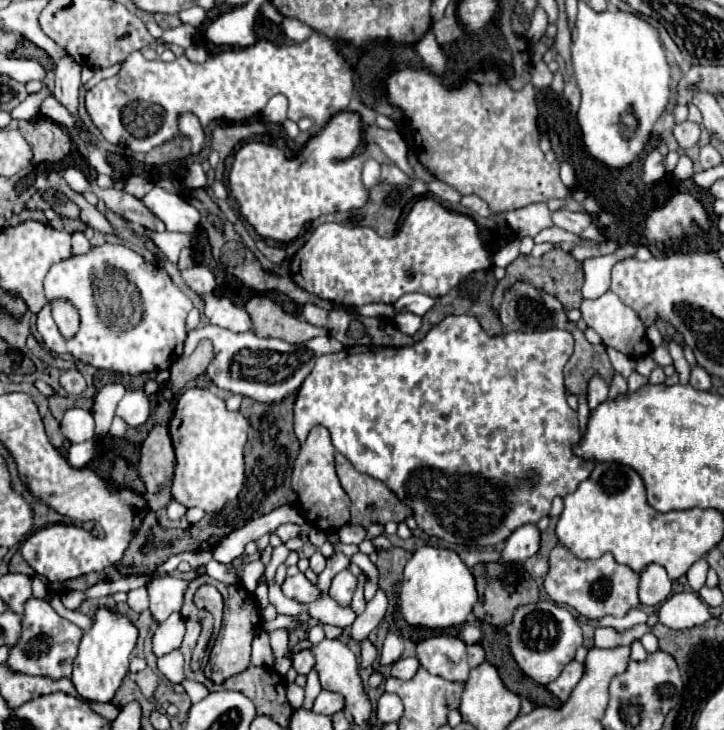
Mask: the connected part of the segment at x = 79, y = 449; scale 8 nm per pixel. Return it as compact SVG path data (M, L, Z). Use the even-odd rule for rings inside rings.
M94 439L92 441L84 441L84 443L76 443L70 447L70 453L68 453L68 461L74 465L74 467L84 467L92 461L94 457Z

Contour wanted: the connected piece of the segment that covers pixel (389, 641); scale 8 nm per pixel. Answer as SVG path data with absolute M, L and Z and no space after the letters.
M388 633L382 647L379 663L380 665L391 665L395 663L404 650L402 639L395 633Z

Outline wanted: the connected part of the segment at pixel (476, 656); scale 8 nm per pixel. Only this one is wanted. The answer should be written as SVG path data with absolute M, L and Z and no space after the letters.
M480 643L476 645L468 645L468 665L470 667L478 667L484 661L484 649Z

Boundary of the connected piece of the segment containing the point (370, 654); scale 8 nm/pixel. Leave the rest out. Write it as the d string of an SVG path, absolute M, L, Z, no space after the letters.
M365 639L361 644L361 663L359 668L366 668L372 666L378 660L376 647L368 640Z

